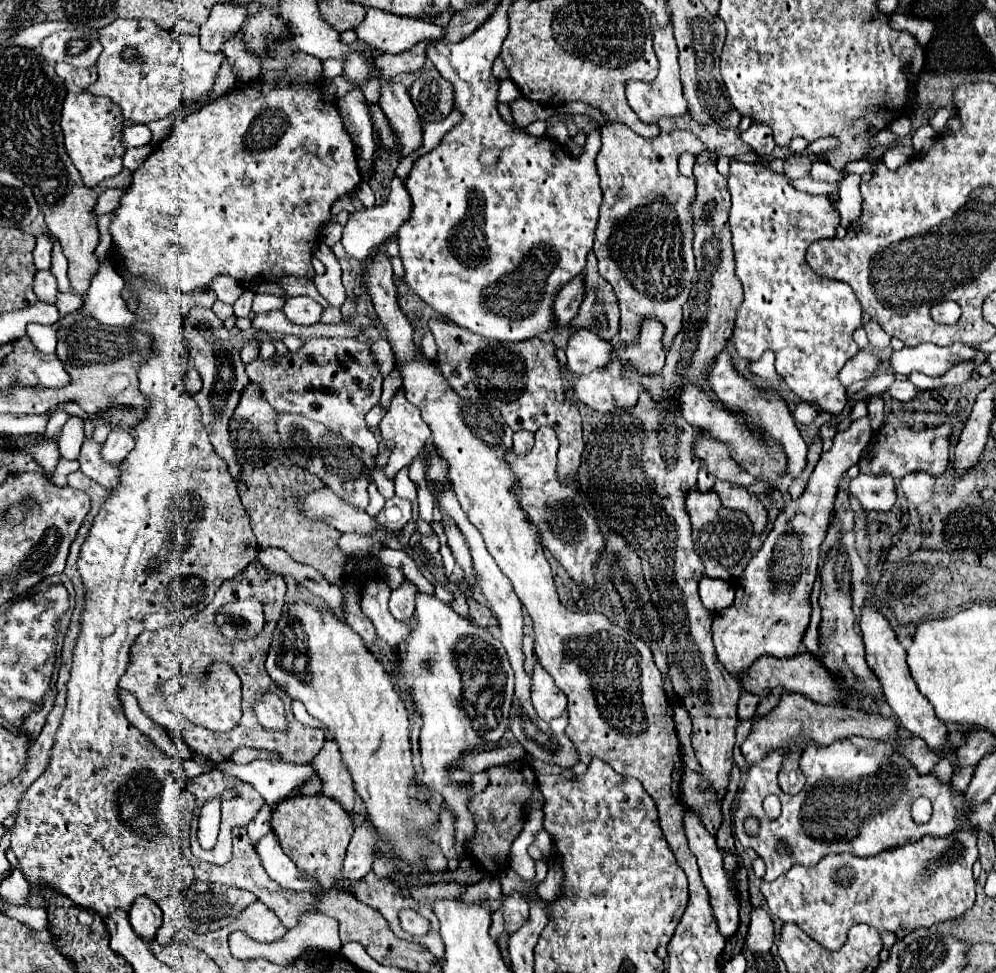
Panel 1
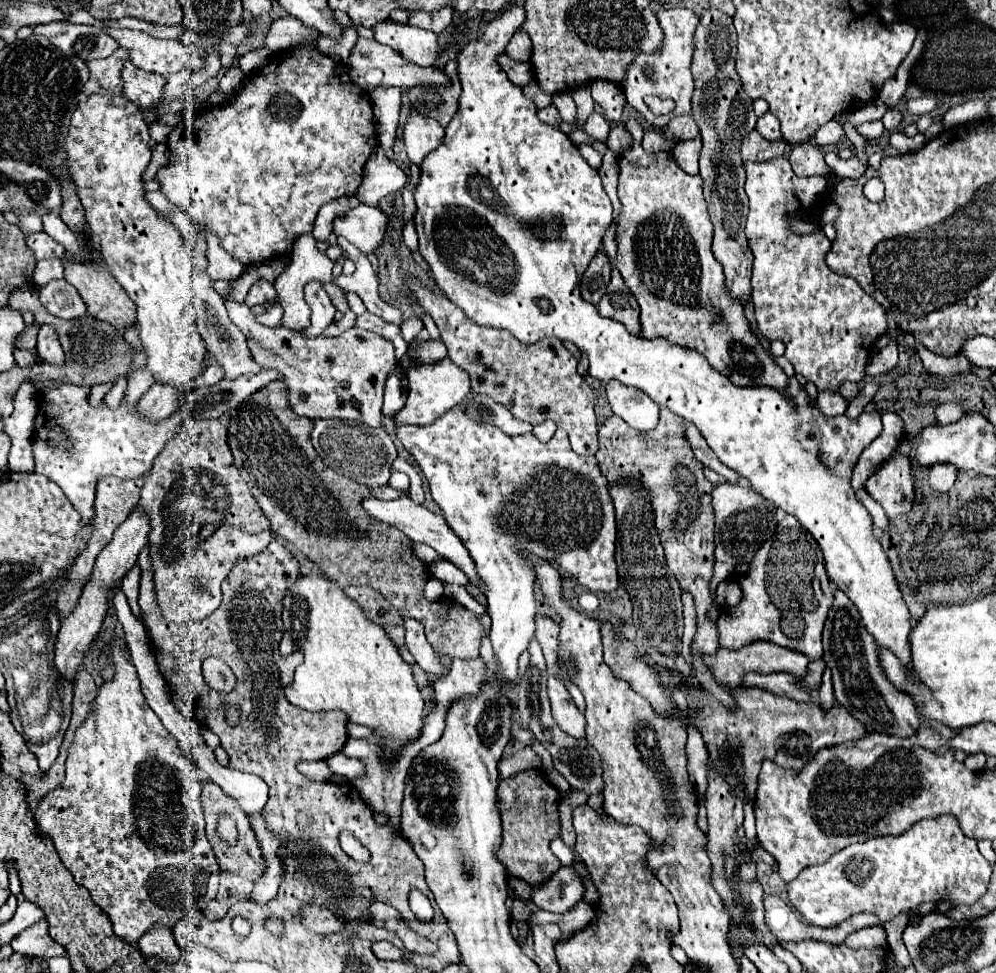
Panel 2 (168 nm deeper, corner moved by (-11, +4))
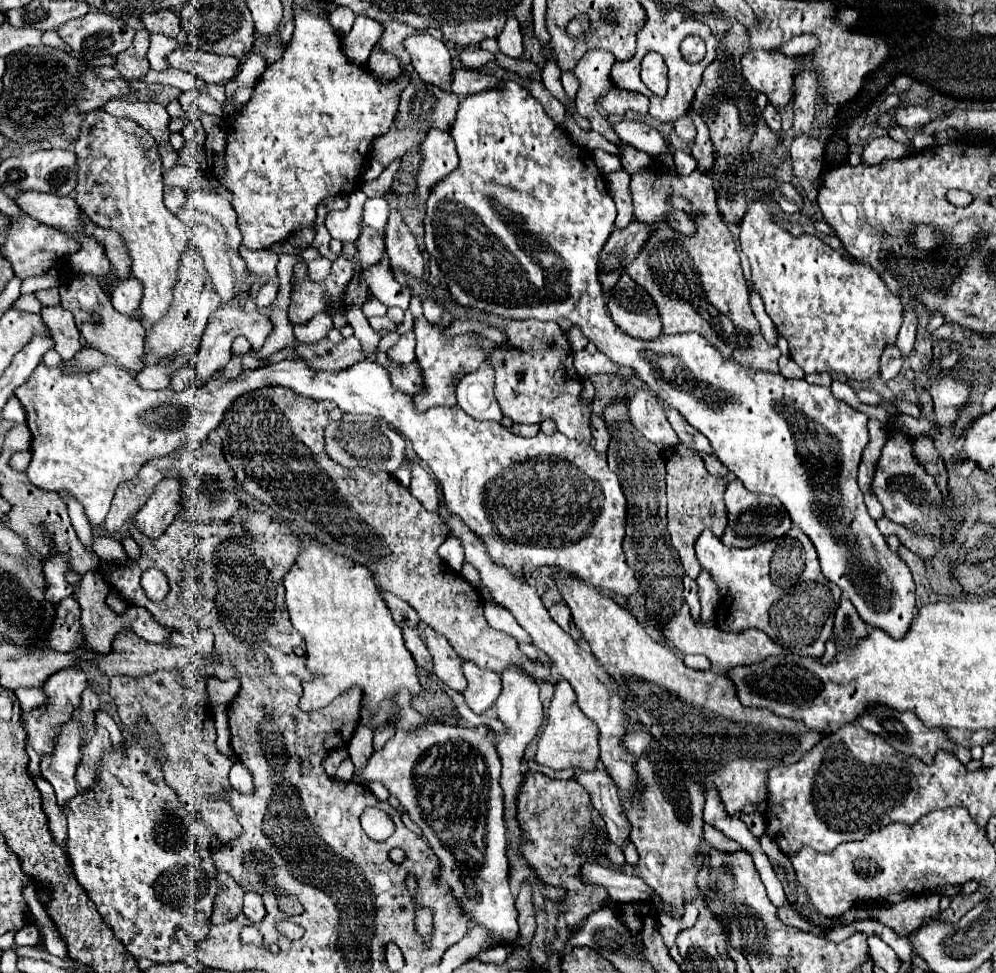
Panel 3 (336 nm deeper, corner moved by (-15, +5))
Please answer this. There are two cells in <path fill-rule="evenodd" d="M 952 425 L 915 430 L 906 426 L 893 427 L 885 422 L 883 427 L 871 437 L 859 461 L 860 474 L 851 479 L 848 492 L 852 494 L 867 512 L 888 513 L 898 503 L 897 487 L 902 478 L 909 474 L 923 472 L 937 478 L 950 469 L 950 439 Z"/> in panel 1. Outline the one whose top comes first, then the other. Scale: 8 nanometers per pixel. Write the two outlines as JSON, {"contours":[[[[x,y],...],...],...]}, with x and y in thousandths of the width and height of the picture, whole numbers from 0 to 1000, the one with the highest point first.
{"contours":[[[[889,434],[887,439],[874,449],[874,454],[867,462],[862,482],[866,487],[894,488],[904,497],[906,491],[913,487],[927,485],[941,491],[954,482],[954,451],[956,437],[946,436],[941,439],[919,442],[910,438],[897,439]]],[[[863,485],[854,492],[851,506],[855,508],[870,526],[892,527],[902,517],[902,496],[894,488],[872,488]]]]}

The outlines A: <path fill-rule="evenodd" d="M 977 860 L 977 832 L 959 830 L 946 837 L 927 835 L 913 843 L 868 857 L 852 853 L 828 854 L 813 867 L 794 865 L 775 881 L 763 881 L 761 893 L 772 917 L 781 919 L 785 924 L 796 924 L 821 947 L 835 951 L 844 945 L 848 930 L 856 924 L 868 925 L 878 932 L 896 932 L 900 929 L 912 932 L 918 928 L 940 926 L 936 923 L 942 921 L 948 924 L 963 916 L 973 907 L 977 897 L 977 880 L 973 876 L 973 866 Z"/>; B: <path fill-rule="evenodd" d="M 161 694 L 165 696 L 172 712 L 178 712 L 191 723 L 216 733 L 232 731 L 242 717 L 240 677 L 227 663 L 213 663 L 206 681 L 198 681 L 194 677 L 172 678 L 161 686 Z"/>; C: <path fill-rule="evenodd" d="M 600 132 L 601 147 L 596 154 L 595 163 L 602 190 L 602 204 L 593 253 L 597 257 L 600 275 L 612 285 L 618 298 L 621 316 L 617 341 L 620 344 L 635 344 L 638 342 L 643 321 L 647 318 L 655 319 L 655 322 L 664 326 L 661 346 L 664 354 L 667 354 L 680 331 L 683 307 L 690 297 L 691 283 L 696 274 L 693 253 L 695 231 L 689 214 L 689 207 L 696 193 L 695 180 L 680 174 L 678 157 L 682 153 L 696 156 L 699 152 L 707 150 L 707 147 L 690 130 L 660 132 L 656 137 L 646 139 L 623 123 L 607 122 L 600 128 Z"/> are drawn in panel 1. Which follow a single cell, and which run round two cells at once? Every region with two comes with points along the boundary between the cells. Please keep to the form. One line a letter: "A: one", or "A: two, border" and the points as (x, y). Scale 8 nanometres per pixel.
A: one
B: one
C: one

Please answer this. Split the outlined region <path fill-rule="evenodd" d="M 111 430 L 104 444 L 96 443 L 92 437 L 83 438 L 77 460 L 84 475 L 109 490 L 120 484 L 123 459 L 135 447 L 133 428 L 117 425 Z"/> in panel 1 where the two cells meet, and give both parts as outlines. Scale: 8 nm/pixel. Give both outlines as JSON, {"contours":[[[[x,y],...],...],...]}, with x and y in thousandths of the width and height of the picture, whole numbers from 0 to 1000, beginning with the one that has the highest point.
{"contours":[[[[117,437],[113,438],[107,453],[103,456],[101,467],[104,473],[109,476],[123,475],[136,459],[135,441],[130,438]]],[[[83,450],[83,457],[77,475],[79,475],[79,483],[84,488],[111,504],[120,497],[122,476],[109,476],[108,473],[104,473],[101,467],[102,461],[103,456],[96,455],[94,450]]]]}

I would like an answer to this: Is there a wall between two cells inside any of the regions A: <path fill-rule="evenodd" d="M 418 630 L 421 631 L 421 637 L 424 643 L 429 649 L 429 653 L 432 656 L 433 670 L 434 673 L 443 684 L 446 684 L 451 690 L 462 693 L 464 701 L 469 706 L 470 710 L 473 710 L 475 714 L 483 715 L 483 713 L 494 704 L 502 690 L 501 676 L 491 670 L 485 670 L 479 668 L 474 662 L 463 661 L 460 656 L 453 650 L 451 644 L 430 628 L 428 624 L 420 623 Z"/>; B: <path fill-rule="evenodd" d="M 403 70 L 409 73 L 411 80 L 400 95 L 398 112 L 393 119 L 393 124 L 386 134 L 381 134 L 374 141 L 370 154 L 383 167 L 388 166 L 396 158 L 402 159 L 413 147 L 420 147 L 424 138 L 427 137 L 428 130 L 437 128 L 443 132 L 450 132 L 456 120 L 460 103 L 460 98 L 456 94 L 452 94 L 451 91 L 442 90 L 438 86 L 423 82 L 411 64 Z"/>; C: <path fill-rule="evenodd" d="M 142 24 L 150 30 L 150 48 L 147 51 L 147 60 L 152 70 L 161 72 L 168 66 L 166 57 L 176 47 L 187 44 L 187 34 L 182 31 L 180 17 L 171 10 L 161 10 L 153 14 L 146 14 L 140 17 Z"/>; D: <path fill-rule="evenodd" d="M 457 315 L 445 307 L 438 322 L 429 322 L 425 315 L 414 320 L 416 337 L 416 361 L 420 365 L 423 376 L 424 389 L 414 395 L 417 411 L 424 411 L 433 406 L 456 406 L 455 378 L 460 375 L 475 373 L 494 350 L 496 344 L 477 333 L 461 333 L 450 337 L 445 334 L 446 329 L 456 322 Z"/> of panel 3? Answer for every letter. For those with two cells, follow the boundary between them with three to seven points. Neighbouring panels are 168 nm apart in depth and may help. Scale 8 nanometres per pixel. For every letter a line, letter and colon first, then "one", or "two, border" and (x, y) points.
A: two, border (464, 661), (461, 669), (467, 684), (466, 688), (461, 692)
B: one
C: two, border (181, 31), (173, 38), (162, 33), (152, 32)
D: one

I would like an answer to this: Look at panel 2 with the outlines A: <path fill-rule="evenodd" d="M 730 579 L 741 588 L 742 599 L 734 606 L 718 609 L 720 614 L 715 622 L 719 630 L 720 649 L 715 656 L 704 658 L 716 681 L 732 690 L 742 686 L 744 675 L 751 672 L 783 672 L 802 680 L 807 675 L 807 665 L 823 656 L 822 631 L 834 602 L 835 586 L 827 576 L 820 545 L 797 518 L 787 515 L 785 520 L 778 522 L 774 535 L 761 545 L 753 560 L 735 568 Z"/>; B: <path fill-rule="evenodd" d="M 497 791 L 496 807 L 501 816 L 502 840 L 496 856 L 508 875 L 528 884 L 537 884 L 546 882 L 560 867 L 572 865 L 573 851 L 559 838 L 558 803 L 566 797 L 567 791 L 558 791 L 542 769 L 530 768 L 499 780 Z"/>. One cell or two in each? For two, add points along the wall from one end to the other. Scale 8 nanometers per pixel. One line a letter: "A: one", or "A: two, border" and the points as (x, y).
A: two, border (720, 648), (737, 649), (753, 642), (766, 640), (798, 650), (811, 660)
B: two, border (558, 836), (549, 843), (549, 848), (562, 865)

